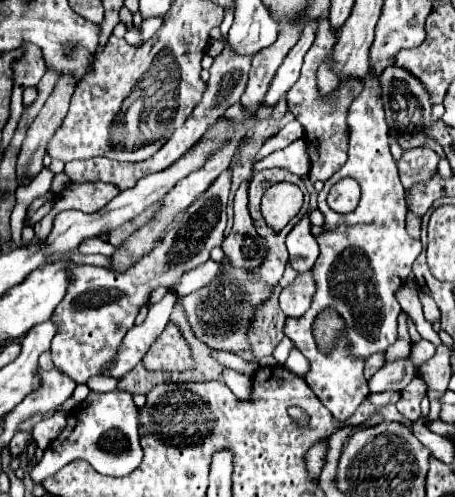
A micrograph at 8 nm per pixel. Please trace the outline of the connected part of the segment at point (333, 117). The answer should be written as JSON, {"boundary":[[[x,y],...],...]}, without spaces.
{"boundary":[[[319,17],[317,19],[319,29],[317,29],[317,37],[315,43],[311,45],[311,49],[305,55],[303,61],[303,69],[301,69],[301,77],[299,81],[289,89],[287,93],[287,103],[289,103],[289,111],[295,115],[295,119],[305,127],[305,143],[307,143],[307,151],[311,157],[311,171],[309,171],[309,179],[315,181],[327,181],[333,173],[339,171],[339,167],[345,163],[345,151],[347,151],[347,141],[349,141],[349,125],[347,125],[347,109],[351,106],[353,99],[357,93],[363,90],[364,81],[349,79],[339,85],[339,89],[328,98],[322,98],[317,89],[317,65],[321,65],[321,61],[325,61],[325,57],[329,57],[329,53],[333,51],[335,45],[335,33],[329,29],[329,19]]]}

